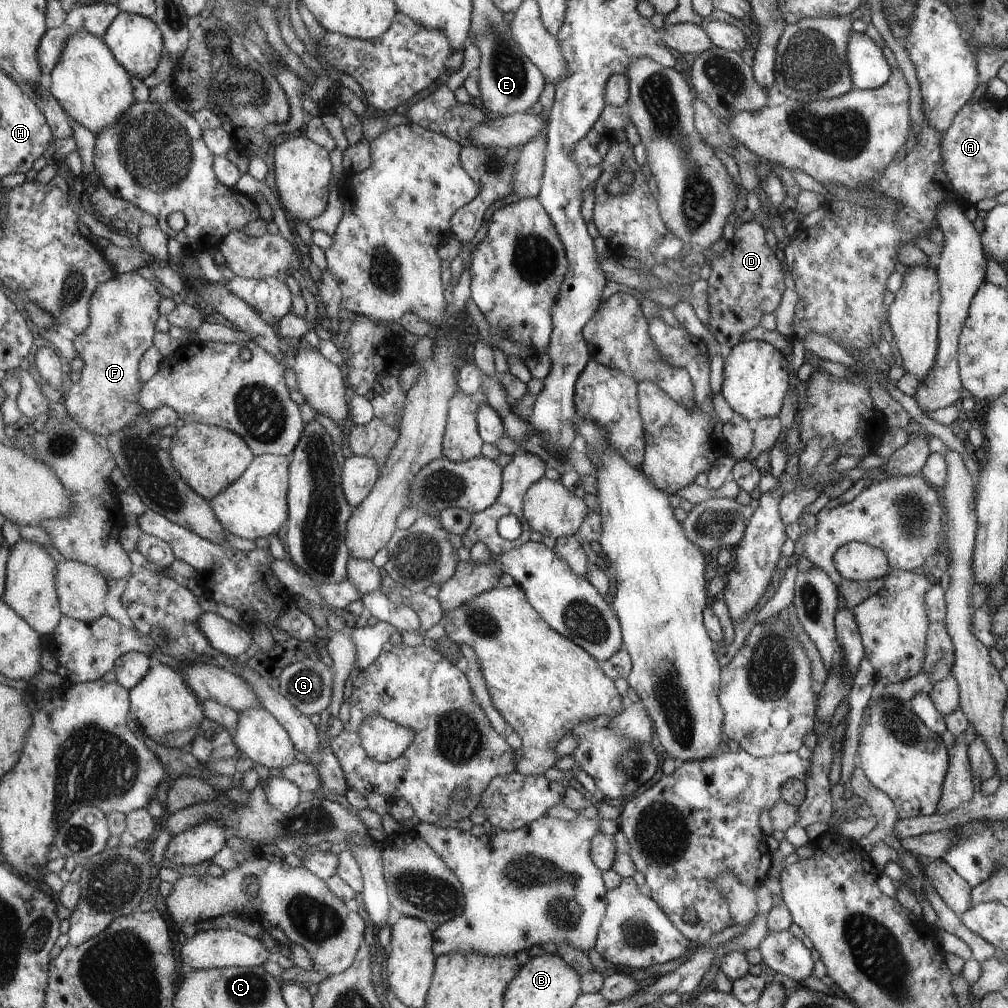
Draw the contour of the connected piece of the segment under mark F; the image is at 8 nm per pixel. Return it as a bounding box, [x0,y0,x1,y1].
[63,271,180,441]

